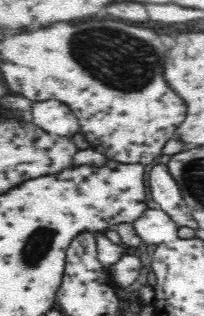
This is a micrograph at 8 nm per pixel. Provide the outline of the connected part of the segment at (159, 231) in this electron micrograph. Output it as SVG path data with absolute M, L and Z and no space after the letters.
M147 209L132 222L135 234L144 244L161 244L177 236L178 224L175 224L161 209Z

